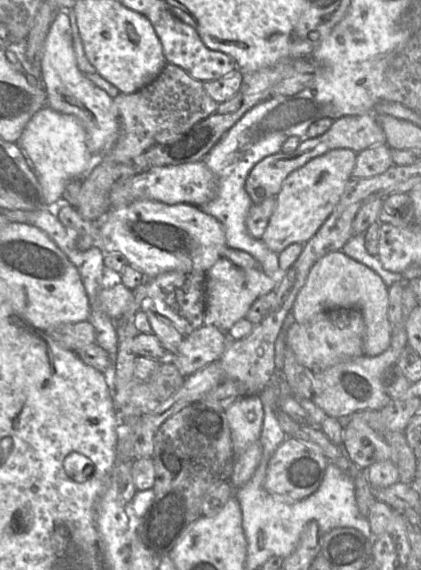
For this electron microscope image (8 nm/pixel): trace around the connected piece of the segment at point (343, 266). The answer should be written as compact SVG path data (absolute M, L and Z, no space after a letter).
M337 250L323 256L311 268L304 286L296 297L292 314L296 322L305 323L329 309L359 310L365 324L363 354L376 357L384 352L391 342L392 328L388 319L388 302L388 287L383 279L366 265Z

